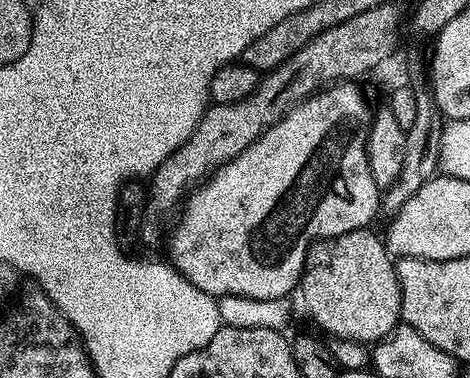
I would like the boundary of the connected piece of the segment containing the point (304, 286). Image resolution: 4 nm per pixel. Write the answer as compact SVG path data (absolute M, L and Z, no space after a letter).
M371 228L355 229L346 235L331 235L312 242L304 260L304 271L300 275L298 293L304 296L308 313L329 333L327 336L342 341L375 343L392 336L392 330L401 324L400 284L394 258L388 246Z

